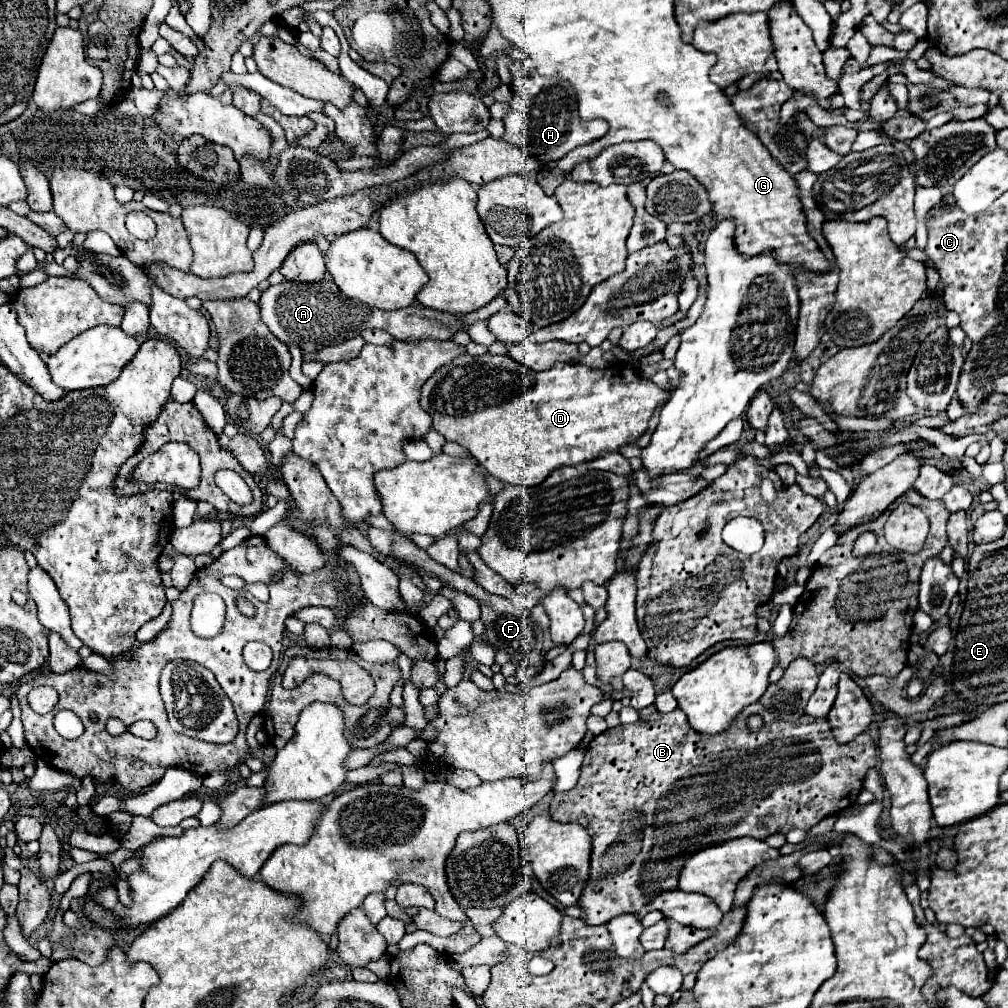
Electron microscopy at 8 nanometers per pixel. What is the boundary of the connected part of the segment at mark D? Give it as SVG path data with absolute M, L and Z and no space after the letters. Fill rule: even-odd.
M460 355L456 357L452 363L446 363L444 367L440 367L440 371L436 371L436 375L432 375L424 385L422 385L422 393L420 393L420 407L432 417L432 427L444 435L446 441L454 441L462 447L466 447L472 457L480 463L480 467L486 469L488 475L500 479L502 483L510 483L510 485L524 485L524 487L534 487L536 483L542 483L556 467L564 467L564 465L580 465L580 463L588 463L608 451L618 451L620 447L634 443L640 435L646 433L648 429L648 421L656 409L656 405L664 399L670 397L670 391L660 389L658 385L654 385L650 379L644 379L636 367L632 365L614 365L608 369L590 369L582 363L556 363L552 369L548 371L530 371L528 367L524 367L522 363L516 363L516 359L508 357L508 355L482 355L482 357L474 357L474 355Z

